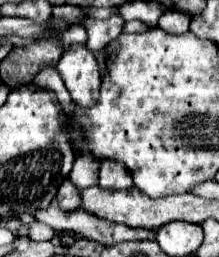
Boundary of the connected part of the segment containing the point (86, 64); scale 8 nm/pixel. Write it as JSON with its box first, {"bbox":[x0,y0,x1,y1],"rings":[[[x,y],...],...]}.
{"bbox":[56,45,100,107],"rings":[[[74,45],[68,53],[62,55],[56,65],[66,89],[70,91],[72,101],[78,107],[92,107],[98,101],[100,91],[100,71],[98,61],[92,51],[84,45]]]}

